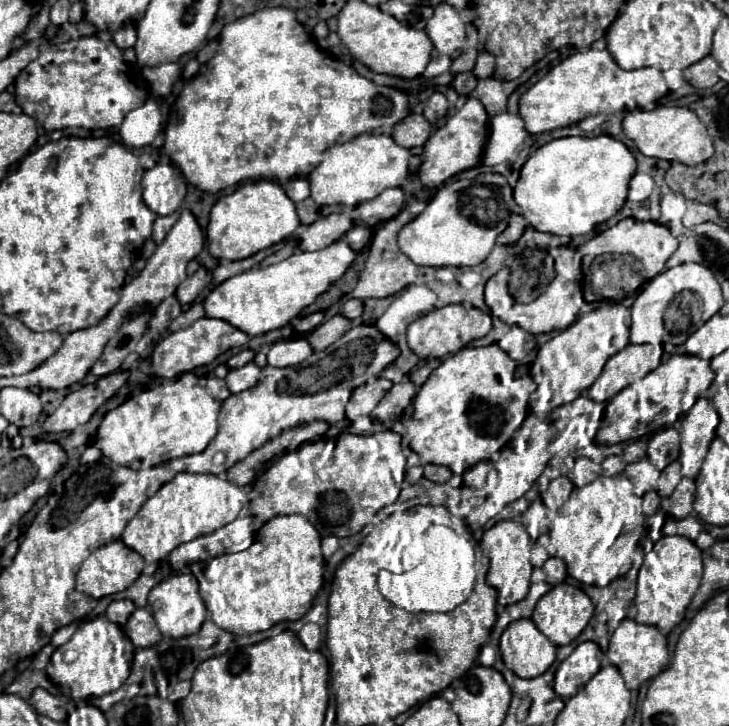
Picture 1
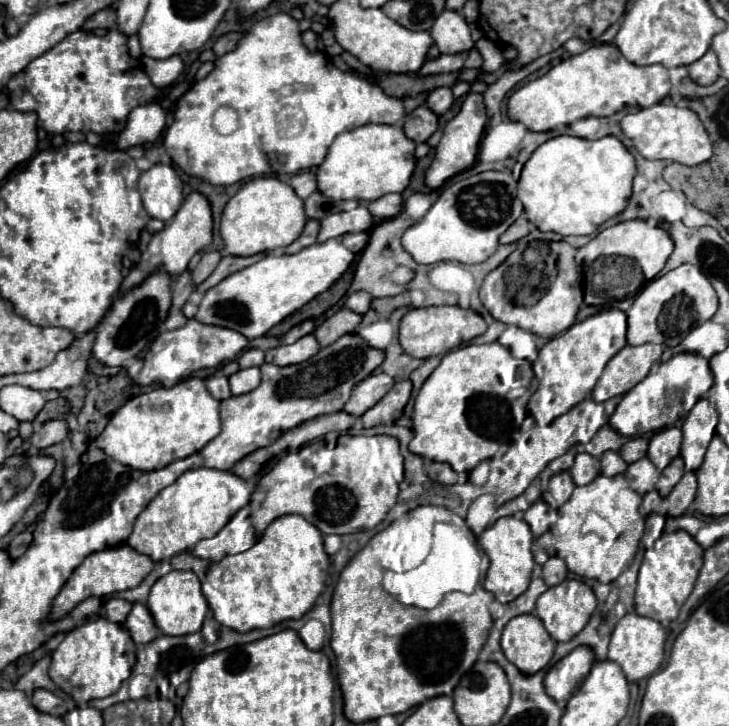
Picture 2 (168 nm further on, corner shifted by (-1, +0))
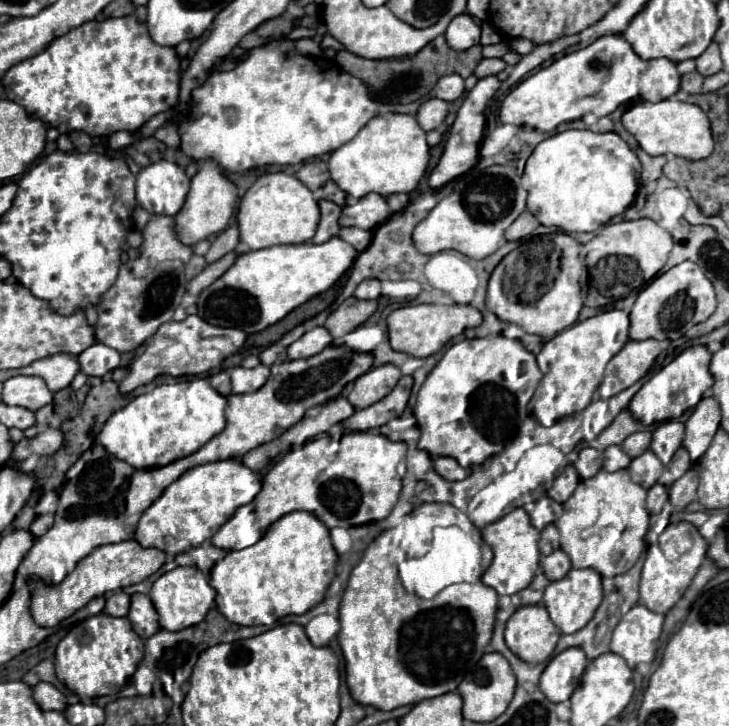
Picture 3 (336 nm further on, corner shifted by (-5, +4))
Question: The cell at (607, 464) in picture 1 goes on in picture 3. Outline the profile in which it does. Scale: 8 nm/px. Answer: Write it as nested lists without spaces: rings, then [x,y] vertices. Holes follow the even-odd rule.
[[[609,446],[605,450],[605,470],[607,472],[615,472],[615,470],[623,470],[631,464],[631,458],[621,450],[621,446]]]

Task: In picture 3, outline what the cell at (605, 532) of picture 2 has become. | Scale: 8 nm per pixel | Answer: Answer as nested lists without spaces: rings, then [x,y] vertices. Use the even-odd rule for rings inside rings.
[[[599,470],[593,478],[581,480],[577,490],[563,504],[563,516],[555,522],[558,530],[555,550],[567,552],[573,568],[591,568],[601,576],[617,576],[631,570],[645,548],[649,528],[645,496],[647,490],[631,482],[627,470]]]

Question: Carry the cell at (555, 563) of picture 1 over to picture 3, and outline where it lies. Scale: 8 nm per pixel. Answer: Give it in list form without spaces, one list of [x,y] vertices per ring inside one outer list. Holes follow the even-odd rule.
[[[555,550],[553,554],[543,558],[541,568],[549,580],[559,580],[559,578],[565,578],[567,572],[571,570],[571,560],[563,550]]]

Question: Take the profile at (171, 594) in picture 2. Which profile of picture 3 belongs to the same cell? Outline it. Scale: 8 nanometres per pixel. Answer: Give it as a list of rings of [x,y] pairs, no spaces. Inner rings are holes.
[[[179,566],[175,570],[159,576],[157,582],[153,584],[149,596],[151,596],[151,602],[159,615],[161,628],[177,632],[177,630],[183,630],[183,628],[203,622],[207,610],[211,608],[211,604],[215,600],[215,590],[207,584],[207,580],[199,568]]]

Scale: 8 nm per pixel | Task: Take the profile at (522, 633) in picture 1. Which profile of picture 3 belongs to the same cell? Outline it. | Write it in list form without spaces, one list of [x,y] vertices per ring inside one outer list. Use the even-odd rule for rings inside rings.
[[[545,606],[519,608],[505,626],[505,642],[509,650],[525,662],[547,662],[553,656],[561,632],[551,622]]]

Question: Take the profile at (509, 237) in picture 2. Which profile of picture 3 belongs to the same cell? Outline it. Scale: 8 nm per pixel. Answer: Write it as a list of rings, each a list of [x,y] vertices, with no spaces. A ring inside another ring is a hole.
[[[525,210],[525,212],[505,230],[505,238],[507,238],[507,240],[521,240],[521,238],[527,238],[527,236],[531,236],[531,234],[535,232],[537,226],[539,226],[537,218],[535,218],[529,210]]]

